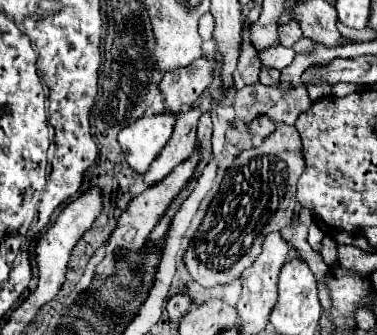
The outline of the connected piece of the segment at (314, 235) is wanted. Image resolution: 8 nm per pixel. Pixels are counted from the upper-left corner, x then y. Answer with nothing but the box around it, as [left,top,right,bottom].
[309,223,325,251]

